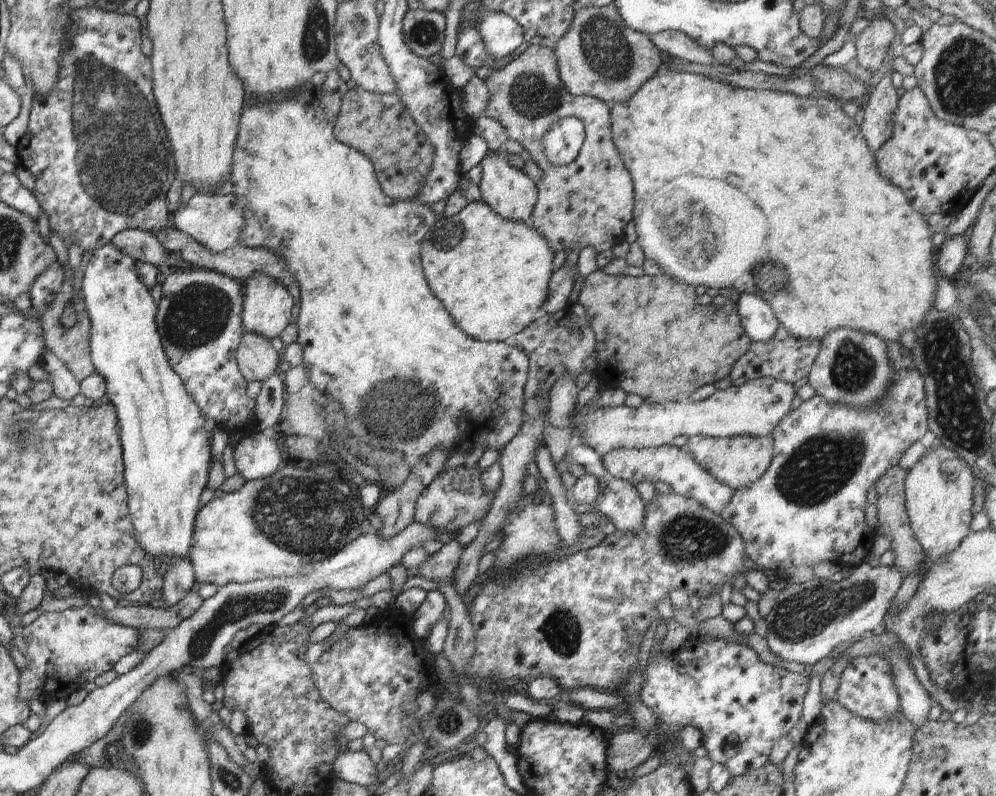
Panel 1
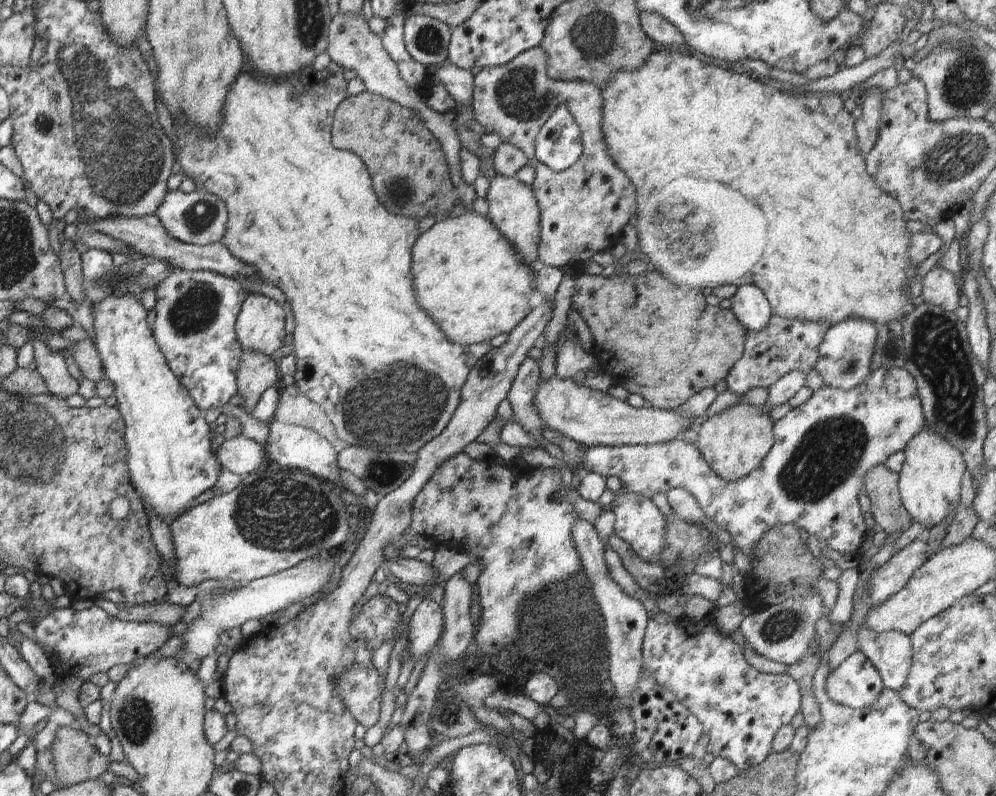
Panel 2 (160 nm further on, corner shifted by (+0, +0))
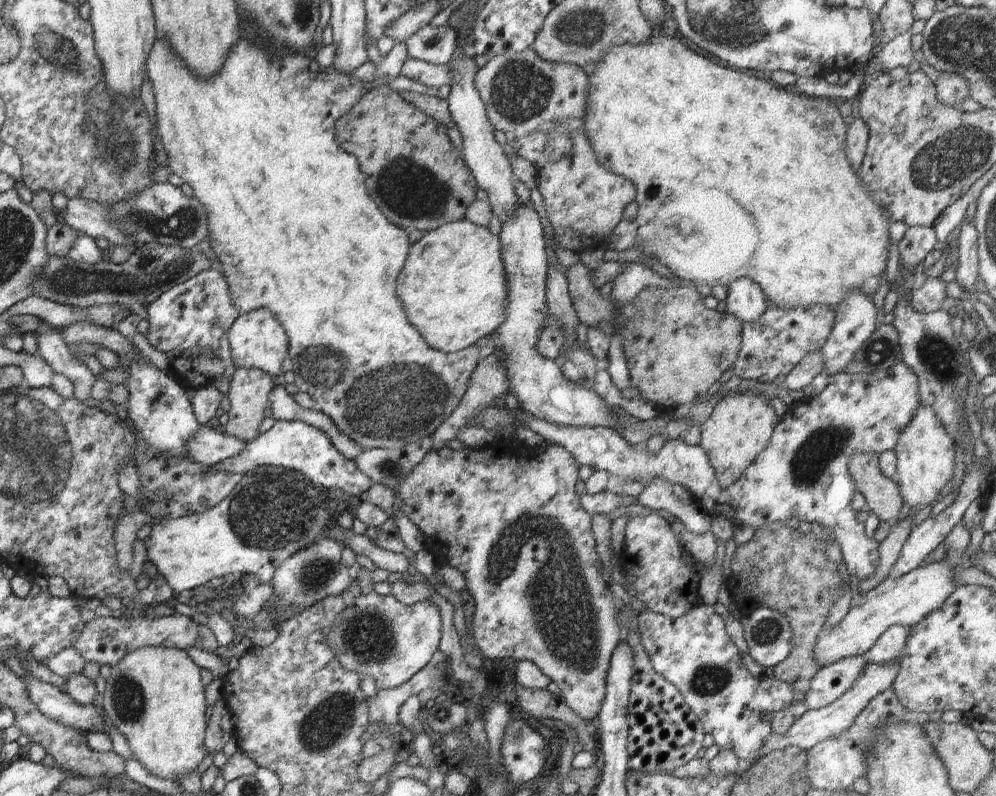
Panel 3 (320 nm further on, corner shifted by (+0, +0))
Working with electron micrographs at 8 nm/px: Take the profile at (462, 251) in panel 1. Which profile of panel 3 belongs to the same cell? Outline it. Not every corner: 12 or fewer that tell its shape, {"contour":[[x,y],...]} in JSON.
{"contour":[[465,218],[410,248],[396,292],[430,348],[506,320],[498,236]]}

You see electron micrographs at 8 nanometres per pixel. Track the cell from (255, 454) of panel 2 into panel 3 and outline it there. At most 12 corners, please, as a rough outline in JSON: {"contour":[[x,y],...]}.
{"contour":[[211,425],[188,440],[194,463],[213,466],[237,457],[246,443]]}

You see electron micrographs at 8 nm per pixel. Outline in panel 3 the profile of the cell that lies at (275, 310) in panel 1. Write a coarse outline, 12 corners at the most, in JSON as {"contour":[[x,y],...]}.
{"contour":[[268,308],[228,332],[237,368],[282,375],[288,336]]}

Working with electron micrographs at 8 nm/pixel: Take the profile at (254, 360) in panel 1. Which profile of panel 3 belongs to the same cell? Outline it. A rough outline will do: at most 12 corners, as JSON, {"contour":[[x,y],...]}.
{"contour":[[236,368],[229,382],[226,435],[259,435],[275,380]]}

